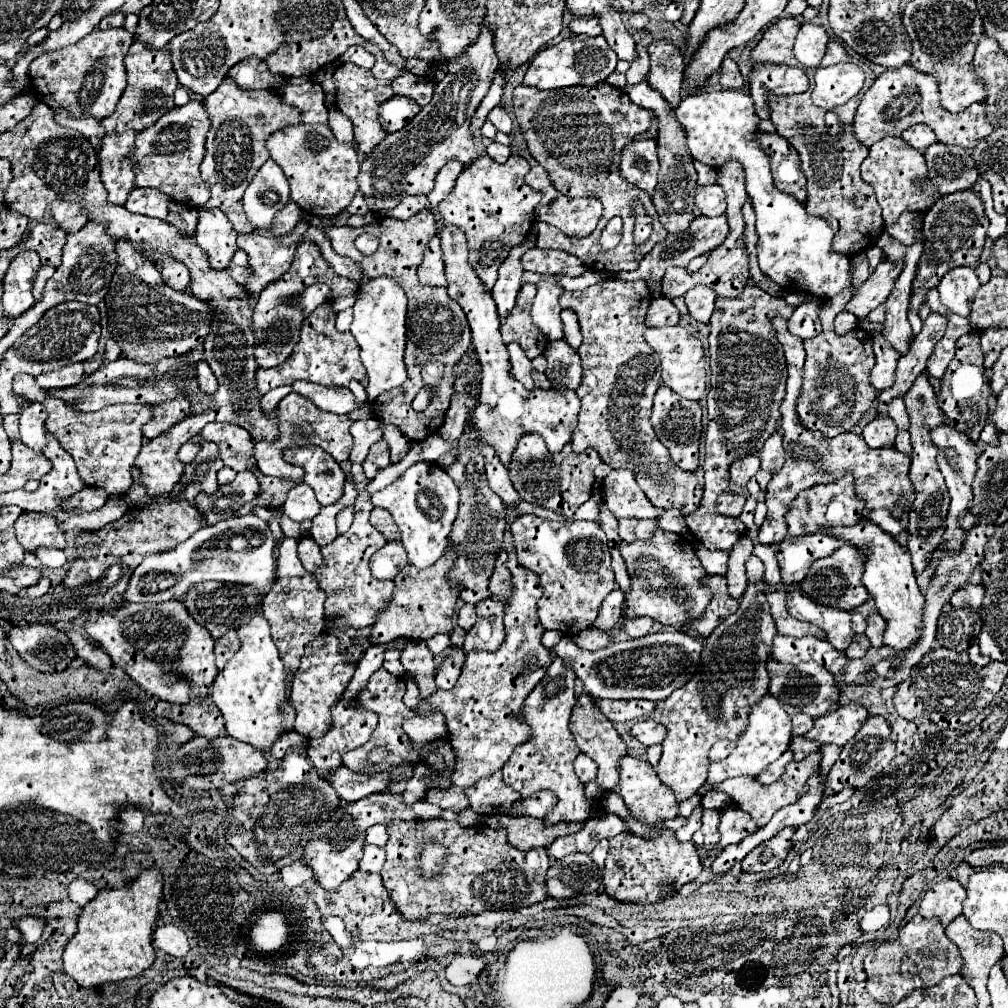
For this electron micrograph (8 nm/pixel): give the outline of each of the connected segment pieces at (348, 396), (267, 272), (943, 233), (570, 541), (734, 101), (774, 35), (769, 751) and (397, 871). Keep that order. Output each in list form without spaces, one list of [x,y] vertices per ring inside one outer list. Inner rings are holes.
[[[306,380],[294,382],[292,388],[298,394],[310,398],[318,408],[330,410],[330,412],[336,412],[336,414],[350,414],[356,408],[366,408],[368,406],[368,400],[366,402],[356,402],[348,388],[336,388],[336,386],[328,388],[328,386],[312,384],[312,382],[306,382]]]
[[[302,220],[296,228],[286,236],[266,236],[262,232],[252,232],[238,236],[238,248],[248,254],[248,264],[252,268],[252,276],[248,278],[246,290],[252,300],[274,280],[278,280],[284,272],[288,272],[296,248],[302,240],[302,234],[308,230],[308,224]]]
[[[972,188],[964,192],[952,192],[946,196],[940,196],[934,206],[926,212],[924,216],[924,254],[920,258],[916,276],[912,283],[911,302],[912,310],[908,314],[910,324],[914,334],[922,330],[922,320],[918,316],[920,304],[926,300],[928,288],[938,286],[938,280],[952,268],[956,266],[976,266],[984,248],[984,238],[986,238],[986,228],[988,228],[988,216],[984,212],[984,202],[980,200],[980,194],[974,192]]]
[[[536,514],[518,516],[512,526],[514,552],[522,568],[538,574],[544,588],[538,600],[538,616],[544,628],[558,630],[566,636],[590,628],[596,620],[604,598],[614,590],[614,572],[610,568],[610,548],[598,522],[552,522]]]
[[[720,90],[684,96],[676,108],[692,158],[720,168],[728,160],[738,160],[746,172],[746,192],[752,198],[758,230],[758,262],[760,270],[784,290],[814,294],[828,300],[850,286],[850,260],[832,250],[832,226],[806,212],[804,204],[774,186],[770,172],[770,156],[760,148],[756,138],[760,118],[754,112],[752,98],[742,90]]]
[[[778,20],[774,26],[768,26],[758,46],[752,50],[752,62],[774,62],[774,64],[788,64],[800,66],[794,58],[792,44],[794,36],[798,34],[800,24],[798,20]]]
[[[766,694],[758,704],[754,704],[750,708],[748,726],[742,732],[742,736],[736,740],[736,746],[730,752],[730,756],[724,762],[710,764],[708,782],[718,784],[718,782],[734,778],[734,776],[758,776],[768,764],[772,764],[776,758],[780,758],[786,752],[790,740],[792,740],[790,716],[786,714],[784,706],[778,700],[774,700],[772,694]]]
[[[390,820],[386,822],[388,828],[388,844],[386,852],[388,858],[382,868],[382,878],[384,878],[384,888],[390,892],[390,900],[398,908],[404,920],[424,920],[430,914],[480,914],[486,910],[520,910],[524,906],[538,904],[546,900],[546,872],[550,868],[548,854],[544,848],[534,848],[534,850],[518,850],[508,844],[506,830],[492,830],[484,822],[464,828],[460,824],[452,824],[446,820]],[[428,838],[440,840],[448,846],[448,862],[442,870],[440,876],[432,880],[424,880],[420,868],[418,868],[418,850],[422,848],[422,842]]]

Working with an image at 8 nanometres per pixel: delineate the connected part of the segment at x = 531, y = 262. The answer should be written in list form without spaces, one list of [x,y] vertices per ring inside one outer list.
[[[532,248],[522,256],[524,270],[538,274],[564,274],[564,276],[582,276],[586,266],[572,254],[562,250],[540,250]]]

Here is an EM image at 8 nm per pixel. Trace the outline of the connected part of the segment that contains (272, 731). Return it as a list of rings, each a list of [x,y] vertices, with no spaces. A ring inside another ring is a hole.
[[[260,610],[250,624],[238,628],[238,638],[242,640],[242,648],[234,654],[226,668],[218,672],[212,684],[212,698],[226,720],[228,736],[252,744],[258,750],[268,750],[286,732],[280,706],[288,692],[288,670],[278,656],[278,648],[270,636],[270,624]]]

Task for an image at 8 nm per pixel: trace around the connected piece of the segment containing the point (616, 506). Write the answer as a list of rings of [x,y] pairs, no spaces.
[[[612,470],[602,482],[602,496],[616,518],[652,518],[662,510],[654,508],[634,480],[634,472]]]

